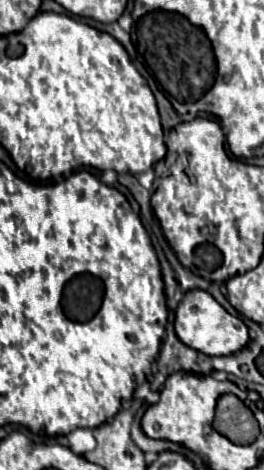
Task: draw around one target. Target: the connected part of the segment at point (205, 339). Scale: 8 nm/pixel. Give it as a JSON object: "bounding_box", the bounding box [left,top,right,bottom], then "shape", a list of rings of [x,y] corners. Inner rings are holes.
{"bounding_box":[174,289,248,355],"shape":[[[192,289],[184,293],[184,299],[176,309],[174,329],[184,345],[206,355],[232,355],[248,343],[248,329],[242,319],[230,315],[208,291],[202,289]]]}

